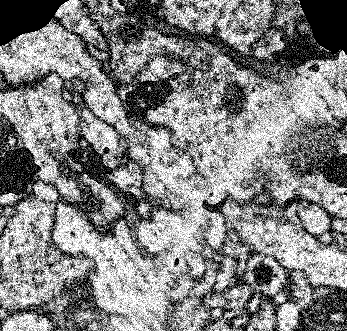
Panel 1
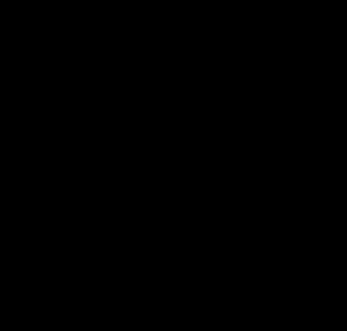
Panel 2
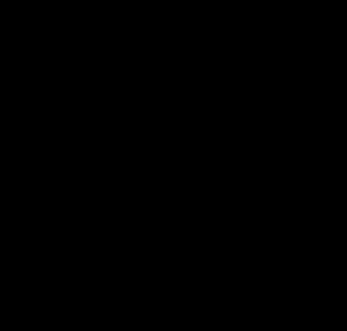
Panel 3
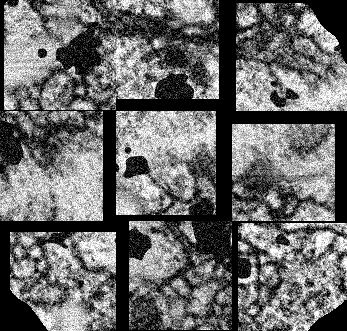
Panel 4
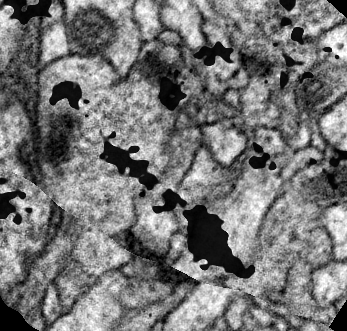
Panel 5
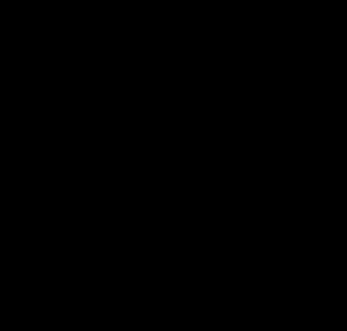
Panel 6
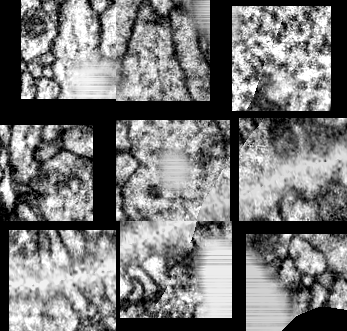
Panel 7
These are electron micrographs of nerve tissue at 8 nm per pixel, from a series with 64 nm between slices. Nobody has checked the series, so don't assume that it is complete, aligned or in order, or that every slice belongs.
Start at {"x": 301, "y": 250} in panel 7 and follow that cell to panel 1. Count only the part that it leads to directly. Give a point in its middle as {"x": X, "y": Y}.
{"x": 316, "y": 220}

